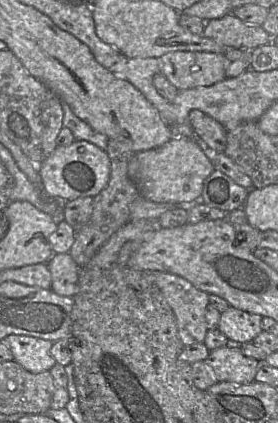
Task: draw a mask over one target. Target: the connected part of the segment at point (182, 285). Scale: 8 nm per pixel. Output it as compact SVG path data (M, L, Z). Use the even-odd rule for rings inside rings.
M160 271L147 272L150 281L159 287L173 312L183 345L203 343L208 331L205 310L209 305L209 294L198 290L178 275Z

